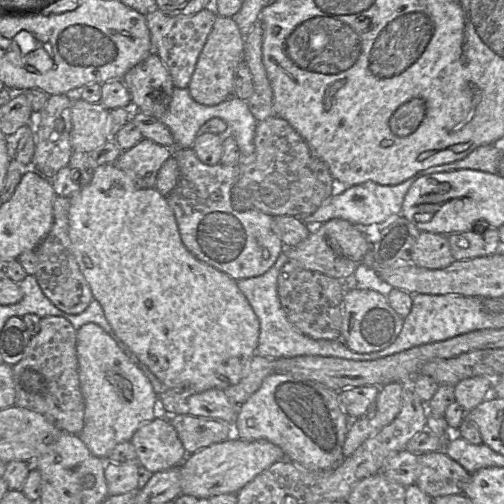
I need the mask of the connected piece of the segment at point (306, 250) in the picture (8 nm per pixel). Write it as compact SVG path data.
M341 218L328 220L317 224L317 229L294 248L285 249L289 260L301 267L316 271L327 276L345 280L352 275L363 259L371 245L359 227Z

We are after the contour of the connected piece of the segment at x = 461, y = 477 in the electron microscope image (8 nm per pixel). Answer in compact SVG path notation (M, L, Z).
M443 450L418 455L420 473L415 484L432 499L463 494L471 475Z

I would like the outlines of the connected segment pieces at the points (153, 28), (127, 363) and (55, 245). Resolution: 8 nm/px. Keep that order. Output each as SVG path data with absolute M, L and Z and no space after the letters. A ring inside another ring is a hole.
M204 8L192 15L171 16L156 9L144 16L150 31L153 51L167 67L174 87L187 88L217 15Z
M84 324L77 330L76 353L80 390L84 399L84 426L79 438L94 456L106 460L117 444L130 442L134 433L143 424L161 417L161 415L158 416L158 396L150 381L139 368L139 363L134 360L123 345L114 341L97 324Z
M56 195L53 201L51 229L34 250L37 257L37 270L34 276L44 295L56 308L69 315L78 315L89 306L93 295L71 250L68 225L69 206L68 198Z

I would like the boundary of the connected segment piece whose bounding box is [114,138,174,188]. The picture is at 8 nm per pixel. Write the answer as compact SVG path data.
M142 138L132 148L123 151L114 164L143 188L155 188L159 169L173 154L173 150Z

